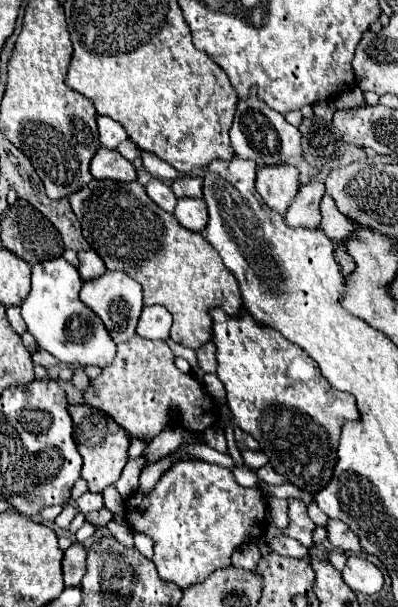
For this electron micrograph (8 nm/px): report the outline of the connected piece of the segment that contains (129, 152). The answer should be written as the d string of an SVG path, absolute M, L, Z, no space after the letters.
M122 142L122 144L116 146L116 150L118 150L122 156L126 156L128 160L134 160L136 156L140 156L140 150L138 150L138 146L136 146L134 142Z

